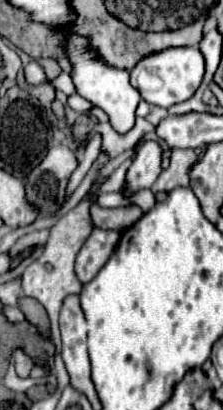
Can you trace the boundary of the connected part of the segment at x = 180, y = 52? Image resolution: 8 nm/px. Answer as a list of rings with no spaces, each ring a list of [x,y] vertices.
[[[170,47],[166,51],[142,57],[136,63],[136,67],[130,69],[130,85],[140,91],[146,103],[164,109],[190,99],[200,87],[202,77],[204,77],[204,57],[198,47]]]

